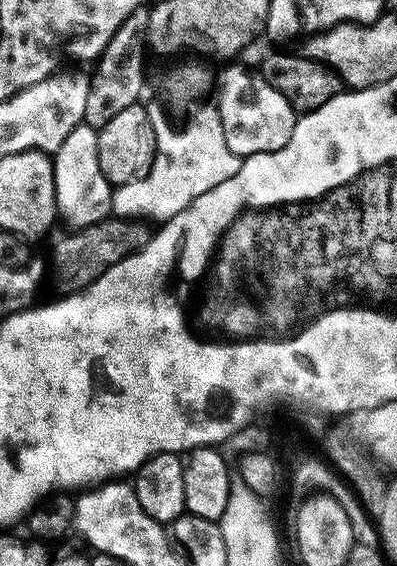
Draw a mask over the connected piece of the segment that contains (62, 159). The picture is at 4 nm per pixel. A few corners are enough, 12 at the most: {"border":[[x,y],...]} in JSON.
{"border":[[77,125],[54,154],[56,207],[79,231],[105,218],[97,130]]}

